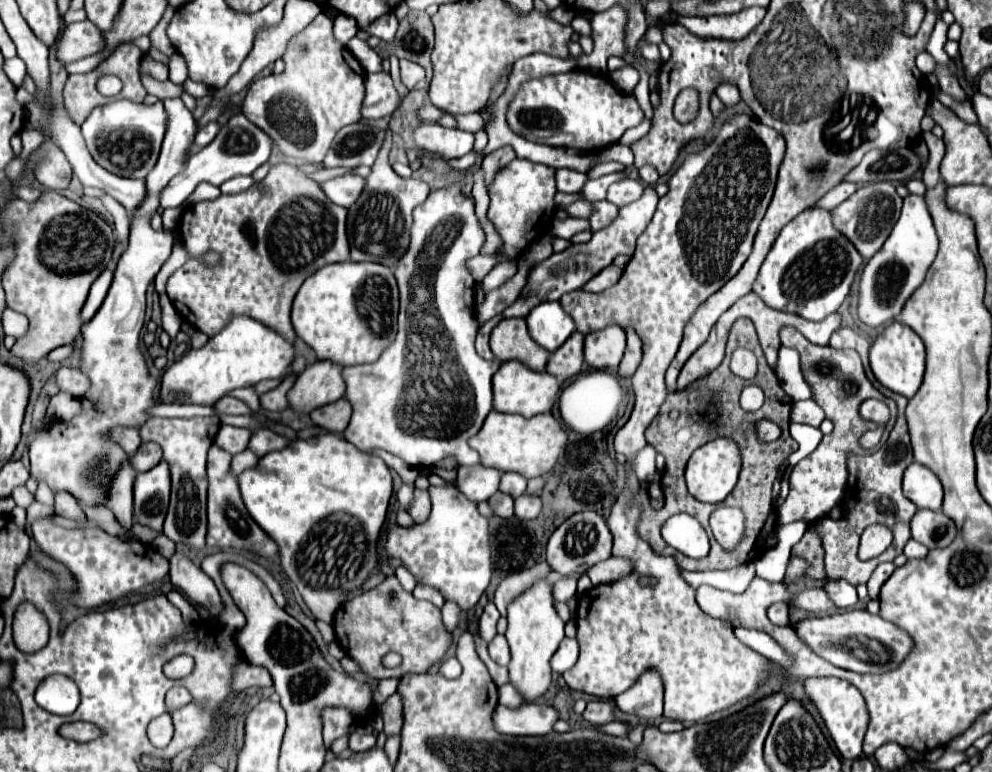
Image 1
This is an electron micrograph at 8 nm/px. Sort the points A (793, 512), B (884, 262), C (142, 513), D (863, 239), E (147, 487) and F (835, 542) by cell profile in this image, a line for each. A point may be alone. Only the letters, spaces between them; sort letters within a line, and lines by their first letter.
A
B
C E
D
F

